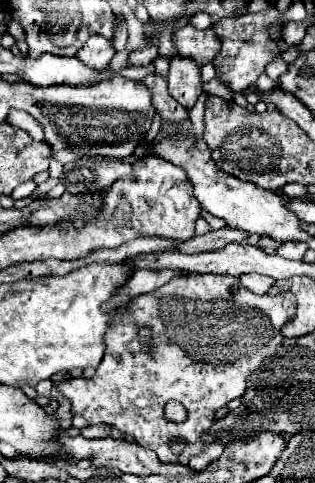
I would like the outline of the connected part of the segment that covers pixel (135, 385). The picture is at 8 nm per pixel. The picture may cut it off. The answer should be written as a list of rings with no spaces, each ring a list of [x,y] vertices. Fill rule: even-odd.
[[[192,274],[192,276],[186,276],[186,278],[174,278],[174,280],[168,282],[166,286],[162,286],[162,288],[158,288],[158,290],[154,290],[154,292],[148,292],[148,294],[140,294],[138,298],[130,300],[128,306],[118,308],[116,314],[114,314],[112,328],[104,334],[106,350],[104,350],[104,358],[102,358],[100,366],[96,368],[94,378],[70,378],[70,380],[64,380],[64,382],[58,382],[58,390],[72,402],[72,414],[80,414],[88,424],[108,424],[108,426],[116,428],[118,432],[122,432],[122,434],[130,434],[142,448],[150,448],[152,452],[156,452],[162,462],[180,460],[180,464],[186,466],[192,456],[200,454],[200,452],[206,448],[206,444],[202,442],[202,434],[208,432],[208,428],[212,428],[212,424],[214,424],[214,414],[216,414],[222,406],[226,406],[226,402],[230,402],[232,398],[242,396],[244,390],[246,390],[246,380],[248,380],[248,376],[250,376],[254,370],[258,370],[266,358],[272,358],[272,356],[276,354],[276,348],[278,348],[280,342],[282,342],[280,330],[282,330],[282,326],[284,326],[294,314],[296,314],[296,300],[294,300],[294,296],[292,296],[290,292],[284,292],[284,294],[278,294],[278,296],[258,296],[258,294],[248,292],[246,288],[242,288],[234,276]],[[142,326],[148,326],[148,328],[152,326],[152,344],[148,344],[148,348],[144,348],[144,346],[140,344],[140,334],[138,334],[138,330],[140,330]],[[168,400],[176,400],[176,402],[180,402],[180,404],[186,408],[186,414],[188,414],[188,416],[186,416],[186,420],[184,420],[182,424],[176,424],[176,422],[170,422],[170,420],[164,418],[164,406],[166,406]],[[176,436],[186,438],[186,440],[192,444],[194,450],[184,450],[182,456],[172,456],[168,444],[170,444],[170,440],[176,438]]]

